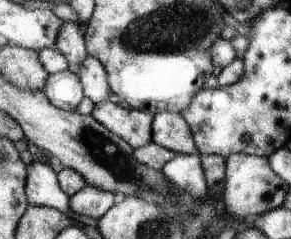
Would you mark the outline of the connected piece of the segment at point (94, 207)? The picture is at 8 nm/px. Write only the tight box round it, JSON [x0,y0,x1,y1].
[70,185,115,219]

